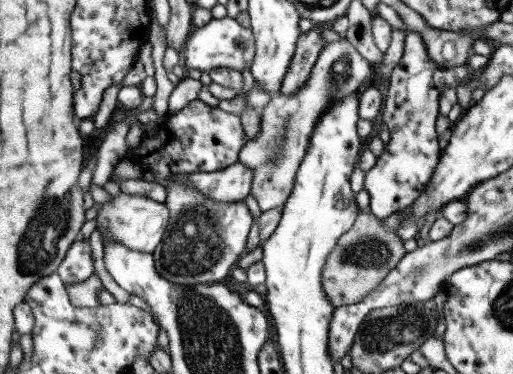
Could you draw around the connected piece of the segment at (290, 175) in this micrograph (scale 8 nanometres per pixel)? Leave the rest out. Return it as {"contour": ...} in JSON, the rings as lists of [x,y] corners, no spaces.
{"contour":[[[344,33],[339,35],[343,37],[323,45],[307,81],[295,95],[277,94],[270,98],[261,111],[257,137],[246,141],[238,152],[238,160],[251,169],[250,193],[261,212],[282,208],[285,204],[296,170],[307,150],[313,126],[319,116],[323,116],[325,108],[372,82],[373,66],[349,44]]]}

